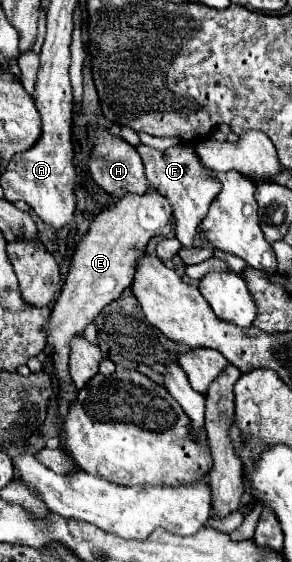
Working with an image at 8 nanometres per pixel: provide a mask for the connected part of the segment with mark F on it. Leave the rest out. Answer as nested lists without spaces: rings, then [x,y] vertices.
[[[139,144],[137,152],[143,158],[149,186],[155,188],[161,196],[165,196],[169,200],[171,208],[173,208],[177,240],[183,246],[191,248],[193,238],[197,236],[197,228],[199,228],[201,220],[205,218],[205,214],[209,210],[209,204],[213,202],[213,198],[219,192],[217,180],[205,176],[201,160],[197,160],[195,150],[189,148],[189,146],[175,146],[175,148],[169,148],[169,150],[155,150],[155,148],[149,148],[145,144]]]

